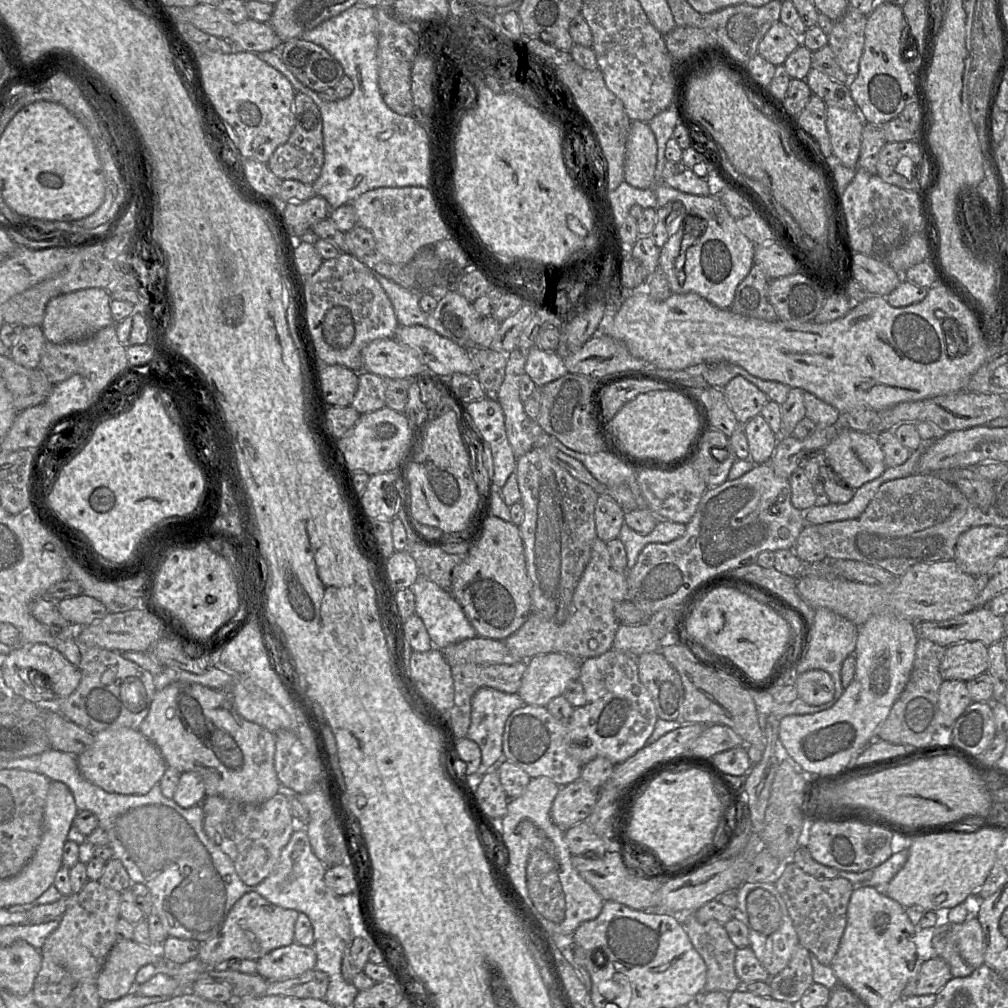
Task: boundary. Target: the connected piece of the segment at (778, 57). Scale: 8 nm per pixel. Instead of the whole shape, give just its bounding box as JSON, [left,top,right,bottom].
[758,21,801,65]

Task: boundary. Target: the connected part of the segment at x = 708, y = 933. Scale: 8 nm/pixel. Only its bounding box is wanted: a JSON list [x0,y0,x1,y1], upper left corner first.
[672,913,740,993]

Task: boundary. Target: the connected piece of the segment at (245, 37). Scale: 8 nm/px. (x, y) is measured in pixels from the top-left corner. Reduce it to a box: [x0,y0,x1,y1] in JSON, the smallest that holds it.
[229,18,283,53]

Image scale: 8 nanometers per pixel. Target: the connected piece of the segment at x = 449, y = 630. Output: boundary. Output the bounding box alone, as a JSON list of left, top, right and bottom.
[407,573,478,649]

